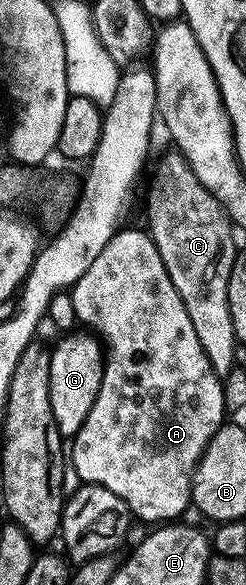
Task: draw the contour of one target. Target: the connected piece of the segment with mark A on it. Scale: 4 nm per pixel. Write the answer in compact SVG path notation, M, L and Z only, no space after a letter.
M118 229L113 239L95 256L95 264L83 272L80 280L73 285L71 293L73 295L73 308L78 323L87 322L95 326L100 332L100 337L107 343L107 357L105 360L105 375L99 388L99 396L79 432L71 439L71 461L77 469L80 481L85 484L102 486L115 496L119 496L129 505L130 511L137 514L145 522L157 522L153 524L165 524L170 520L177 520L185 509L191 506L191 491L193 488L193 469L197 467L197 462L201 454L205 451L211 436L223 425L227 418L227 411L224 402L224 392L222 390L222 379L213 371L208 357L204 354L203 346L199 342L199 337L195 334L191 319L187 314L187 308L175 292L175 284L171 284L171 276L167 276L167 268L157 251L157 245L153 243L152 237L144 229L125 230Z

